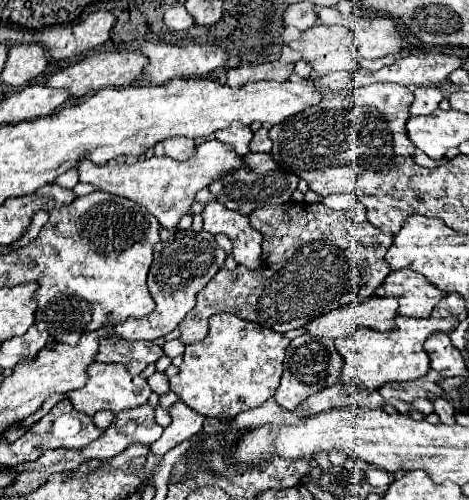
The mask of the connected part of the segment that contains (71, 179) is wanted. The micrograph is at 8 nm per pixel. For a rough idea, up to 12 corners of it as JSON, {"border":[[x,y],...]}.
{"border":[[73,168],[53,182],[64,188],[73,189],[79,182],[78,172]]}

